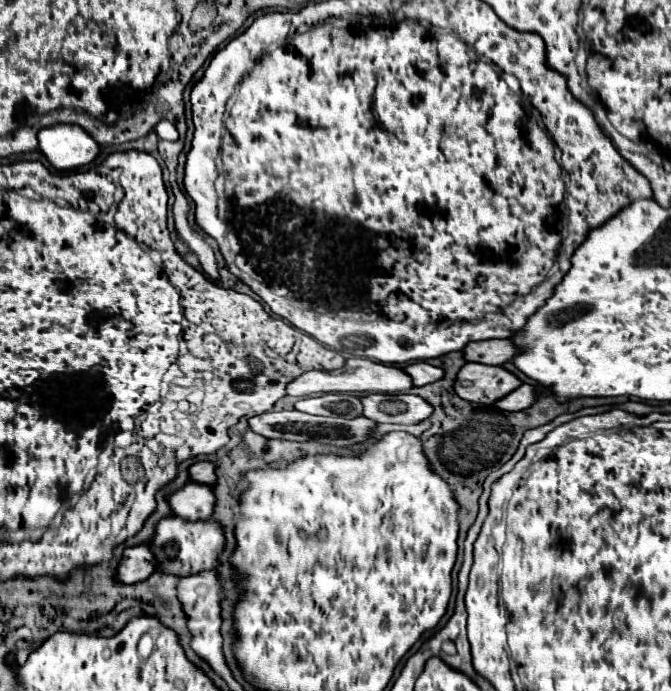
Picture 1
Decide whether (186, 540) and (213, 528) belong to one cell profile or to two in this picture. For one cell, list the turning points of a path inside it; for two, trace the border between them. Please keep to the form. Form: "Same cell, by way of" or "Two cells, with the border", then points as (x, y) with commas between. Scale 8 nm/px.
Same cell, by way of (195, 549)

